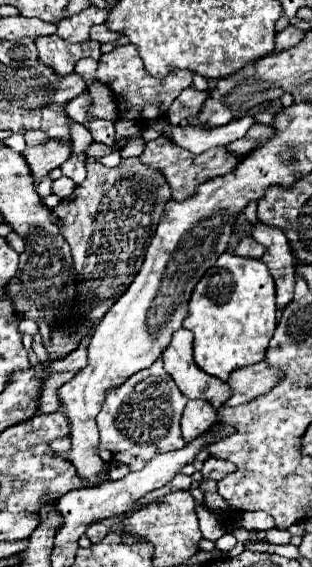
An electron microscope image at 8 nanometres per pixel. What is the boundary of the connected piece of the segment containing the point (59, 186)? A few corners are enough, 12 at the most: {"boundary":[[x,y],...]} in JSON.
{"boundary":[[60,176],[52,184],[60,198],[70,196],[76,188],[68,176]]}

